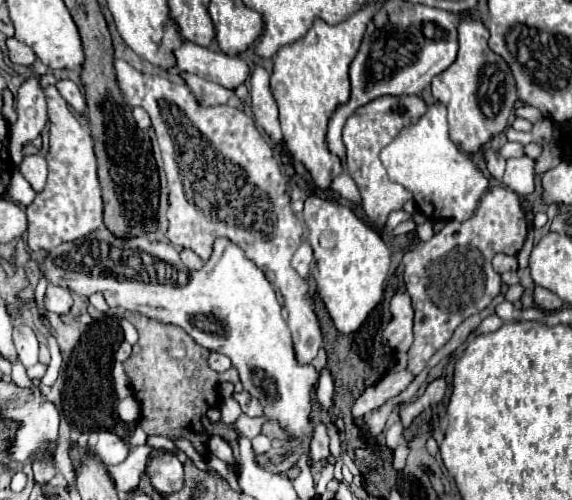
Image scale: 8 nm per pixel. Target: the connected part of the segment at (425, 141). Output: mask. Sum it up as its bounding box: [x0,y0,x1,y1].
[381,102,489,222]

